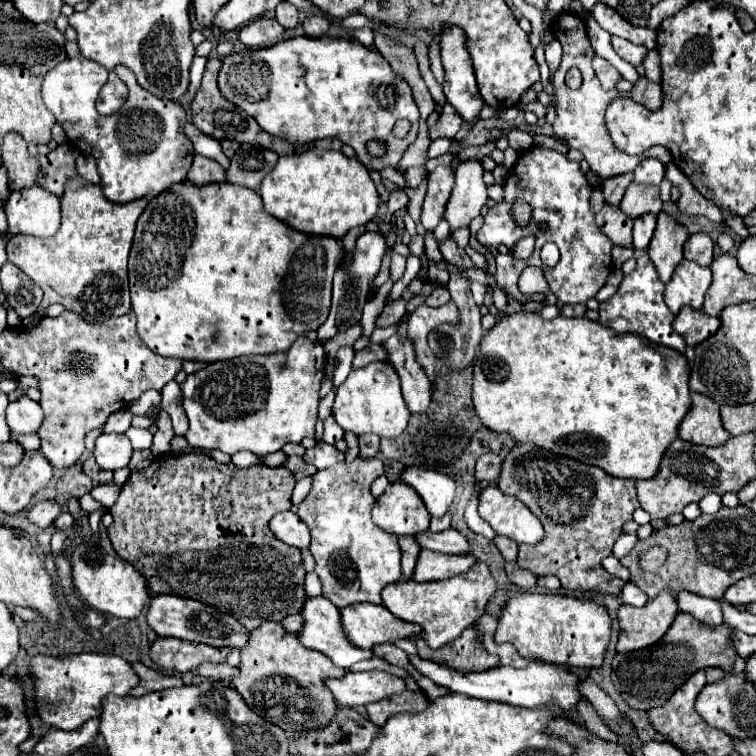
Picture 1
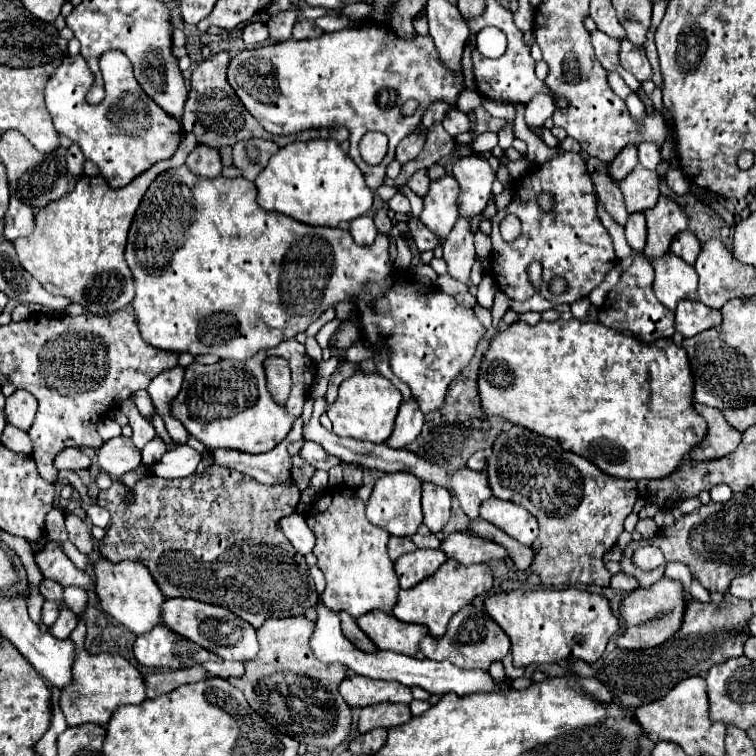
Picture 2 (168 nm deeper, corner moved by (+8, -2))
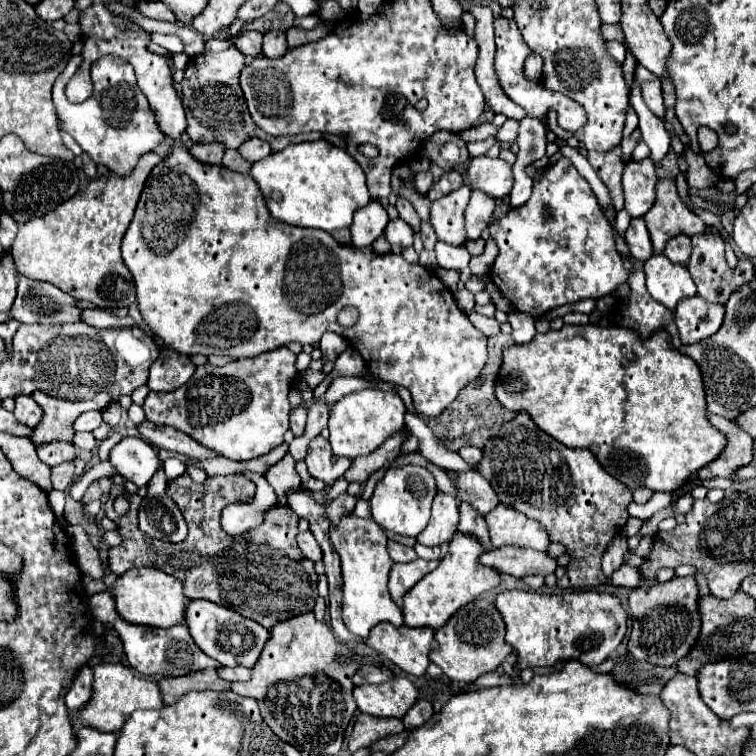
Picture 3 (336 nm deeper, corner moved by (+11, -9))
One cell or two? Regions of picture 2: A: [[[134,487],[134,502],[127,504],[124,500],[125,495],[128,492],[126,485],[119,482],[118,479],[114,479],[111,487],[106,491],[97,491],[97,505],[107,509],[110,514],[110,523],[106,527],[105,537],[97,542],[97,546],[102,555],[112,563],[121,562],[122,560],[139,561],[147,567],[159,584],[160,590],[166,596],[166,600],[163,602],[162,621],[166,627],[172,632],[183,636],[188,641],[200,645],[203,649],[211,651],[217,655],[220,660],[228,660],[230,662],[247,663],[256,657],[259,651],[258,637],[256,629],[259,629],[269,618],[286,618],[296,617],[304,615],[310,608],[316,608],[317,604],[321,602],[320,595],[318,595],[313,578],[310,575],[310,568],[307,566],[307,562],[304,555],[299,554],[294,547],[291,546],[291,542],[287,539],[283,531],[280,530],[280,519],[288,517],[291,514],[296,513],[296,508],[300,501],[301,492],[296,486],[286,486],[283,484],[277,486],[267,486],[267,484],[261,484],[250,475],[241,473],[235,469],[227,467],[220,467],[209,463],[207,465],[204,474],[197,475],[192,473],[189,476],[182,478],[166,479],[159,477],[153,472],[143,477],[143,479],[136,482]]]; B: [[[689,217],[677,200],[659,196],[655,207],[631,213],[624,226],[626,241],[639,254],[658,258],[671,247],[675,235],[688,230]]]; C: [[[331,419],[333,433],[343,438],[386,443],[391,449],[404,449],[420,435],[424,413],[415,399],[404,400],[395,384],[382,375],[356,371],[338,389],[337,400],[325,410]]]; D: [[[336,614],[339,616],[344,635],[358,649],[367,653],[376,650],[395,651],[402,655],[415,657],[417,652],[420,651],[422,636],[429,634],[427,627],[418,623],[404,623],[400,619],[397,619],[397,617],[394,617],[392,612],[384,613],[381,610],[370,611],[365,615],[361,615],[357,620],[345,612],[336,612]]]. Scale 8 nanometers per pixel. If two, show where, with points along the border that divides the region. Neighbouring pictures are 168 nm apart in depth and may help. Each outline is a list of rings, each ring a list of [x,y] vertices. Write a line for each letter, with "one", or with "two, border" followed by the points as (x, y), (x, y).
A: two, border (166, 598), (182, 596), (225, 606), (240, 618), (246, 620), (255, 630)
B: two, border (644, 212), (646, 242), (643, 252)
C: two, border (403, 399), (398, 406), (394, 425), (386, 442)
D: two, border (356, 620), (357, 625), (377, 649)

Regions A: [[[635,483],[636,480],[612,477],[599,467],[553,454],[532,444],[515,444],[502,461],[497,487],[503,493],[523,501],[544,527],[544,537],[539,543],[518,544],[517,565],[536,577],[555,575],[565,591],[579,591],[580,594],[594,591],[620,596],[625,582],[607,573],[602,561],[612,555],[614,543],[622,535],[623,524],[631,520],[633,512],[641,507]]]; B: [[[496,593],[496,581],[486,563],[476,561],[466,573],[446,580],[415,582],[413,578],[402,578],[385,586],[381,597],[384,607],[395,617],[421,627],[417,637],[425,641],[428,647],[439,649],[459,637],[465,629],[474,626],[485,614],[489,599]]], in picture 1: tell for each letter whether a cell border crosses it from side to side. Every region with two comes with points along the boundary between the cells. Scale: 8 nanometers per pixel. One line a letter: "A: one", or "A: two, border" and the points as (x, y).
A: one
B: one

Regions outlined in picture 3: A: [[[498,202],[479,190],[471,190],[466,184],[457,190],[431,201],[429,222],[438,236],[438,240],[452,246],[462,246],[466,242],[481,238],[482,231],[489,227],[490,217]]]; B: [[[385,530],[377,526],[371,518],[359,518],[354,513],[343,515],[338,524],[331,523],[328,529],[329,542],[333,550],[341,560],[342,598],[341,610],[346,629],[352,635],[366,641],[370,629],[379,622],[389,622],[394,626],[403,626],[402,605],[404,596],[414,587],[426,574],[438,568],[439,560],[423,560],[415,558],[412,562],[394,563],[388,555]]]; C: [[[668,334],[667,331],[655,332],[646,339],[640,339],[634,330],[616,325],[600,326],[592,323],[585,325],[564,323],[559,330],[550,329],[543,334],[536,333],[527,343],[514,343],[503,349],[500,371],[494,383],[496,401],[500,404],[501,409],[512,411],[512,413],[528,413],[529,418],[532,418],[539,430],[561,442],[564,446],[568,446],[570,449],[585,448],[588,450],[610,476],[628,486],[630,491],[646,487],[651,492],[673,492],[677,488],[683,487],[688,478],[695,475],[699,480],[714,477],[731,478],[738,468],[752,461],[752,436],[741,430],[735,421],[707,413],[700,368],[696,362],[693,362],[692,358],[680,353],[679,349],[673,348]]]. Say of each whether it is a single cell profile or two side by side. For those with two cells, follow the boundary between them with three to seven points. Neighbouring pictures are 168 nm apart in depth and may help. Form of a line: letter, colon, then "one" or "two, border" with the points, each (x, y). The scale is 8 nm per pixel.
A: two, border (471, 190), (463, 212), (465, 242)
B: two, border (395, 563), (389, 569), (387, 588), (391, 599), (400, 607)
C: two, border (707, 413), (707, 419), (725, 437), (726, 442), (723, 450), (704, 465), (697, 474)

